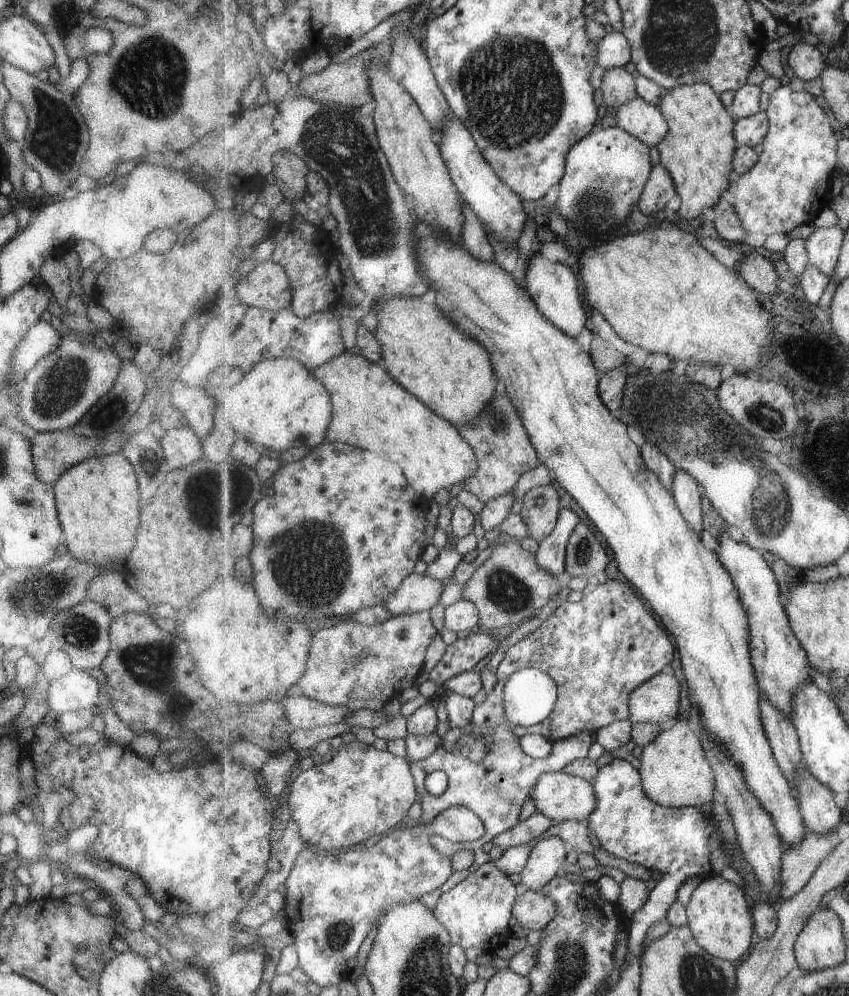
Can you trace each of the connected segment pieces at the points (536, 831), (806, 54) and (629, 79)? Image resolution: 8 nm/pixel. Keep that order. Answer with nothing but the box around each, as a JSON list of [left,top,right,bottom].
[[493,811,553,851],[787,42,827,82],[601,67,638,110]]

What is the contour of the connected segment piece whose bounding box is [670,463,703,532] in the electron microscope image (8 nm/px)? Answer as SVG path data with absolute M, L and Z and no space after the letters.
M676 463L674 464L676 473L670 490L676 498L676 503L680 506L684 517L689 521L689 524L691 524L695 530L703 532L703 504L701 504L702 488L700 482L697 482L697 479L693 478L693 475L689 474L688 471L683 470L681 467L677 467Z

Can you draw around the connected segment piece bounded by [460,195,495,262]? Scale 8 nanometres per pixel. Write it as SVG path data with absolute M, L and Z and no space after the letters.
M461 195L461 202L464 203L464 232L462 242L464 246L474 257L482 261L494 261L495 252L493 246L489 244L489 238L485 234L482 220L476 215L476 212L471 208L471 205L466 201L466 198Z

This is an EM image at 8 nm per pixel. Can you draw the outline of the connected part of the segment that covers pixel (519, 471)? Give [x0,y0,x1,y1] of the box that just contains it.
[461,395,542,504]

